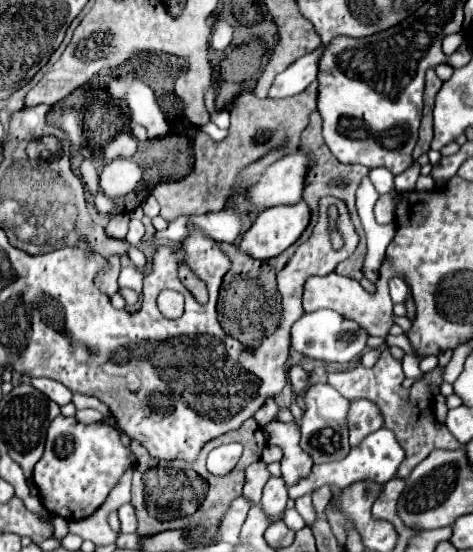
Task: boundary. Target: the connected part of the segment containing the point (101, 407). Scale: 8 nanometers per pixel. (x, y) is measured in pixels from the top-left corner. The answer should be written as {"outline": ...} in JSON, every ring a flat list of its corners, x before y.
{"outline":[[74,393,74,395,72,395,72,403,76,405,76,409,86,409,86,407,92,407,92,409,98,409,98,411,102,411,102,415,104,415,104,417,108,417,108,415,110,415,108,407,106,407,102,401,98,401,96,397,90,397,90,395]]}

